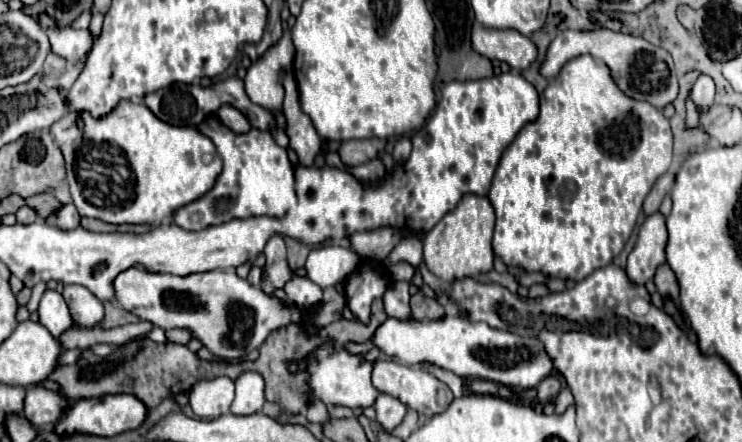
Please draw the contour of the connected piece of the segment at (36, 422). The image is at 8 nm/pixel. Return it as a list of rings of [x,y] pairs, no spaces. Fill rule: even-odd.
[[[33,386],[27,390],[25,406],[23,406],[23,416],[29,420],[31,426],[45,426],[45,424],[55,424],[55,420],[61,418],[61,410],[69,406],[71,402],[61,398],[57,392]]]

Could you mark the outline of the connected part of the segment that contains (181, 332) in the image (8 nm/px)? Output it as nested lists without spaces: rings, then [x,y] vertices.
[[[173,328],[173,330],[165,330],[165,336],[167,336],[167,342],[173,342],[173,344],[183,344],[187,346],[189,340],[193,338],[191,332],[187,332],[185,328]]]

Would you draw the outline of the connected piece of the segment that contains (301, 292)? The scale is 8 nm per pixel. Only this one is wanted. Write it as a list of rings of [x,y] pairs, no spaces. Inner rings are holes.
[[[295,272],[291,274],[291,280],[287,280],[283,288],[287,292],[287,298],[303,308],[309,308],[311,304],[317,304],[321,300],[321,288],[313,284],[307,276],[301,276]]]

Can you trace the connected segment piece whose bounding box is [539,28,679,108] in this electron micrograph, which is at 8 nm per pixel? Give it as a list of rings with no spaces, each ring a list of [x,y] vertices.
[[[609,28],[559,32],[559,36],[555,36],[555,40],[549,44],[539,72],[545,78],[555,78],[559,74],[559,70],[569,60],[573,60],[577,56],[583,56],[583,54],[591,54],[597,60],[601,60],[603,64],[607,64],[609,70],[611,70],[611,78],[615,80],[615,84],[619,86],[619,90],[625,96],[631,96],[631,98],[641,100],[641,102],[649,102],[655,108],[663,108],[663,106],[671,104],[675,100],[677,92],[679,92],[677,70],[673,66],[671,54],[667,50],[663,50],[659,46],[653,46],[645,38],[613,32]]]

